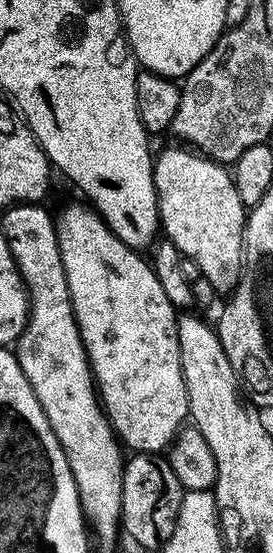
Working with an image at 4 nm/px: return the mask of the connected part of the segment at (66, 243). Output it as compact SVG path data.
M70 204L62 213L57 213L56 223L60 262L64 262L74 317L90 360L100 403L114 427L115 436L131 453L162 454L174 443L190 415L184 366L180 362L179 313L164 294L151 265L142 261L135 249L120 242L93 207L82 204Z

